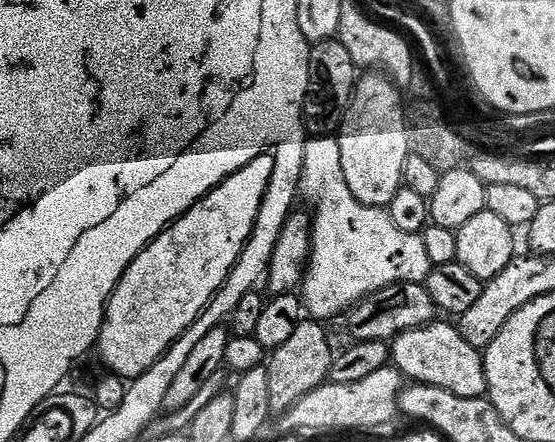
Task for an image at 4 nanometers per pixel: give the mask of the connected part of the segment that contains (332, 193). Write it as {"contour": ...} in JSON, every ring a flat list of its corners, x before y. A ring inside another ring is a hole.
{"contour":[[335,136,308,139,301,166,299,196,308,204,311,217,311,253,309,267,301,285,301,303,308,317,327,322,330,316,344,313,365,299,370,292,394,284,423,284,432,270,425,242,420,234,405,234,393,226,393,218,382,208,366,208,349,194,349,186,341,174,341,146]]}

